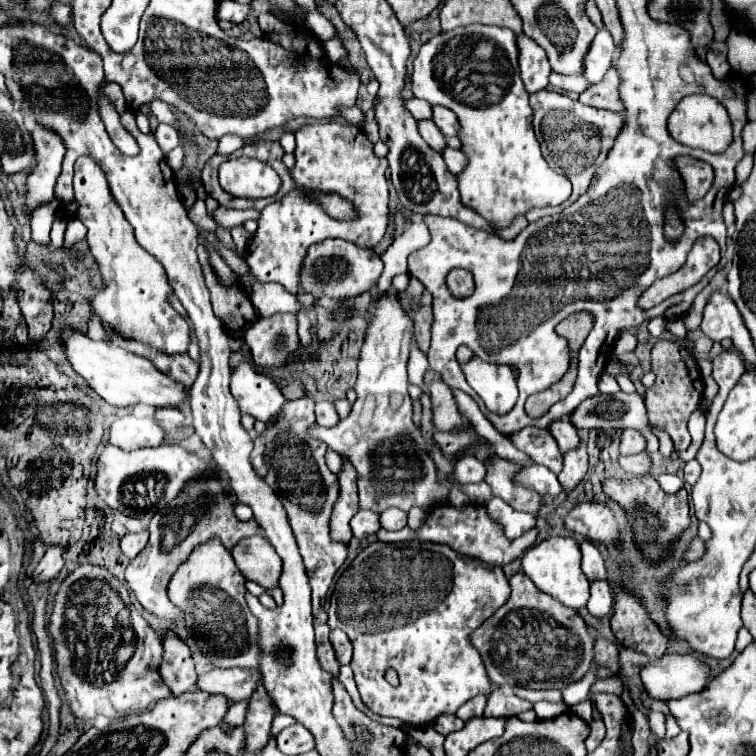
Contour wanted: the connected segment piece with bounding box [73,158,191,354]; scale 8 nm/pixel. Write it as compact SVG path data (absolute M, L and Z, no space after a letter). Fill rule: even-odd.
M79 158L73 186L77 202L81 202L77 218L87 226L89 254L95 258L103 280L101 292L89 300L91 310L103 322L109 322L121 338L143 342L165 354L187 354L191 328L169 302L173 288L165 278L165 268L161 268L161 262L157 262L149 252L141 250L133 238L133 228L125 222L121 208L113 198L109 198L109 186L105 174L101 174L101 166L97 166L93 158Z

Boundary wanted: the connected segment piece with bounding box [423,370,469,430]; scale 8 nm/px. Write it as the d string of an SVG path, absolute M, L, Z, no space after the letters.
M427 370L423 388L427 388L431 392L435 430L453 430L453 428L469 426L469 422L459 414L451 390L441 382L441 376L437 372Z

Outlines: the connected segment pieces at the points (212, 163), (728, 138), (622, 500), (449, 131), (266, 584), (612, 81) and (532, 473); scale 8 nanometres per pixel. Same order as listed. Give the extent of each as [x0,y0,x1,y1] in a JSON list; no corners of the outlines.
[[201,156,270,211],[669,94,733,154],[603,476,689,560],[431,106,459,136],[233,534,281,588],[579,68,623,112],[515,464,563,496]]

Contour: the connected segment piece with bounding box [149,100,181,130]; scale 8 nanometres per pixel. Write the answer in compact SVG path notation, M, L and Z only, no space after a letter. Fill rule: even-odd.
M153 100L153 102L149 102L149 110L151 110L151 114L153 114L159 122L171 124L175 130L181 130L181 128L177 126L177 120L175 120L173 108L171 108L169 104L165 104L165 102L161 102L161 100Z

